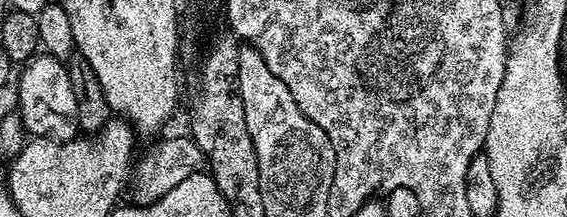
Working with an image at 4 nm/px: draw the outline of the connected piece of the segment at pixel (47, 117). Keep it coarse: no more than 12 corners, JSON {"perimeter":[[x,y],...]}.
{"perimeter":[[47,52],[23,63],[16,98],[25,131],[81,133],[68,66]]}

